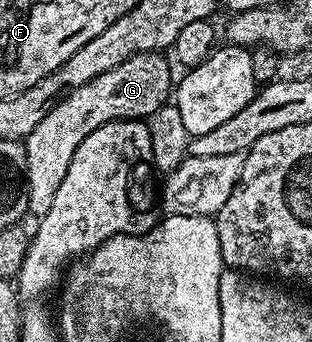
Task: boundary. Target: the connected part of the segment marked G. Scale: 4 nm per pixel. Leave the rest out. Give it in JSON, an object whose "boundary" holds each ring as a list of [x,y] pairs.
{"boundary":[[[154,51],[138,53],[125,59],[111,71],[105,71],[105,75],[97,75],[95,79],[89,79],[89,83],[85,83],[85,87],[77,87],[77,91],[73,91],[65,99],[61,99],[61,103],[57,103],[57,107],[53,107],[53,111],[49,111],[49,115],[45,115],[45,119],[41,119],[41,123],[37,123],[37,127],[33,127],[33,131],[25,139],[27,146],[25,172],[27,194],[29,195],[28,207],[32,214],[35,213],[36,218],[43,217],[45,211],[49,211],[49,207],[53,207],[53,198],[57,196],[57,187],[61,187],[61,179],[65,179],[65,171],[69,171],[69,159],[73,159],[73,151],[77,151],[77,147],[81,143],[81,139],[85,139],[85,135],[93,135],[93,131],[97,131],[97,127],[110,121],[150,119],[162,105],[168,104],[169,94],[173,89],[172,62],[170,60],[167,62],[163,57],[166,56],[162,52]]]}

